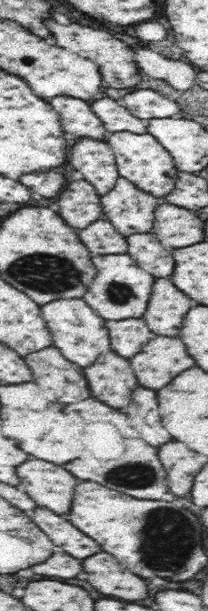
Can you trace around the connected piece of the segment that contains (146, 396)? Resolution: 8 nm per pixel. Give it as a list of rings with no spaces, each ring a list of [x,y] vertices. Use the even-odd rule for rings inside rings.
[[[144,386],[136,388],[132,392],[132,404],[124,412],[128,414],[128,422],[150,446],[172,440],[162,426],[162,418],[158,412],[158,394],[154,390]]]

